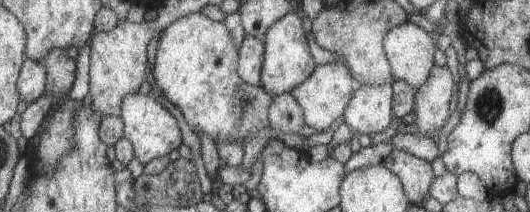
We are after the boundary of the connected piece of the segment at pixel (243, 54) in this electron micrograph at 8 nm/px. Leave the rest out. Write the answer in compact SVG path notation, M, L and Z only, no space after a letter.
M246 34L246 40L240 44L240 62L238 76L252 86L260 85L261 66L264 60L265 43L263 40Z

